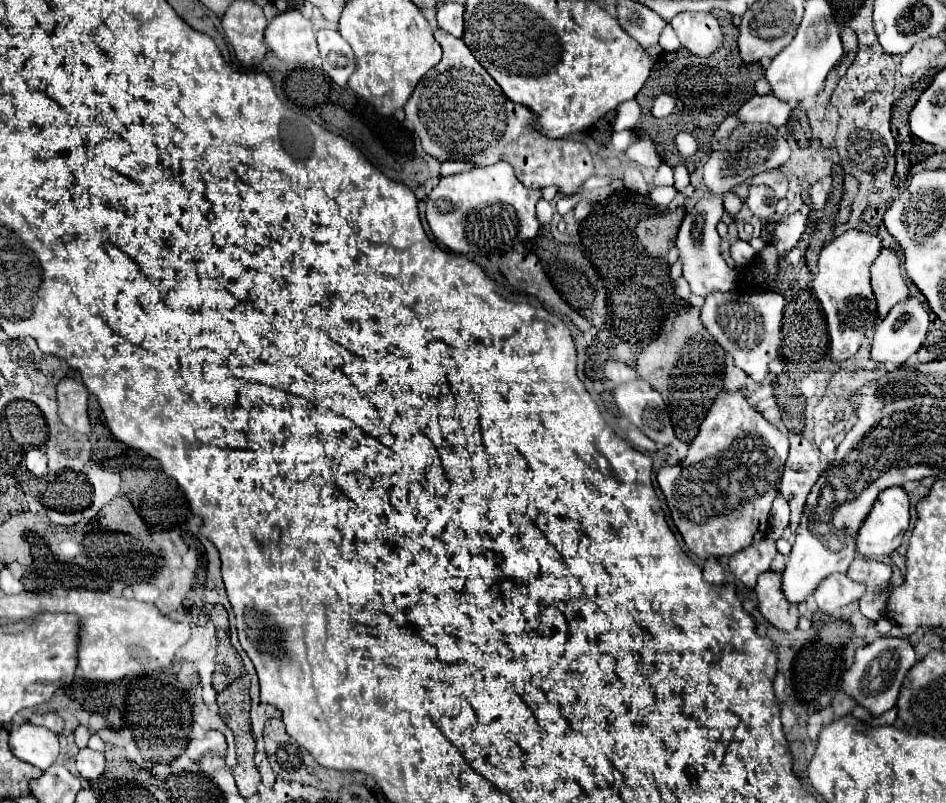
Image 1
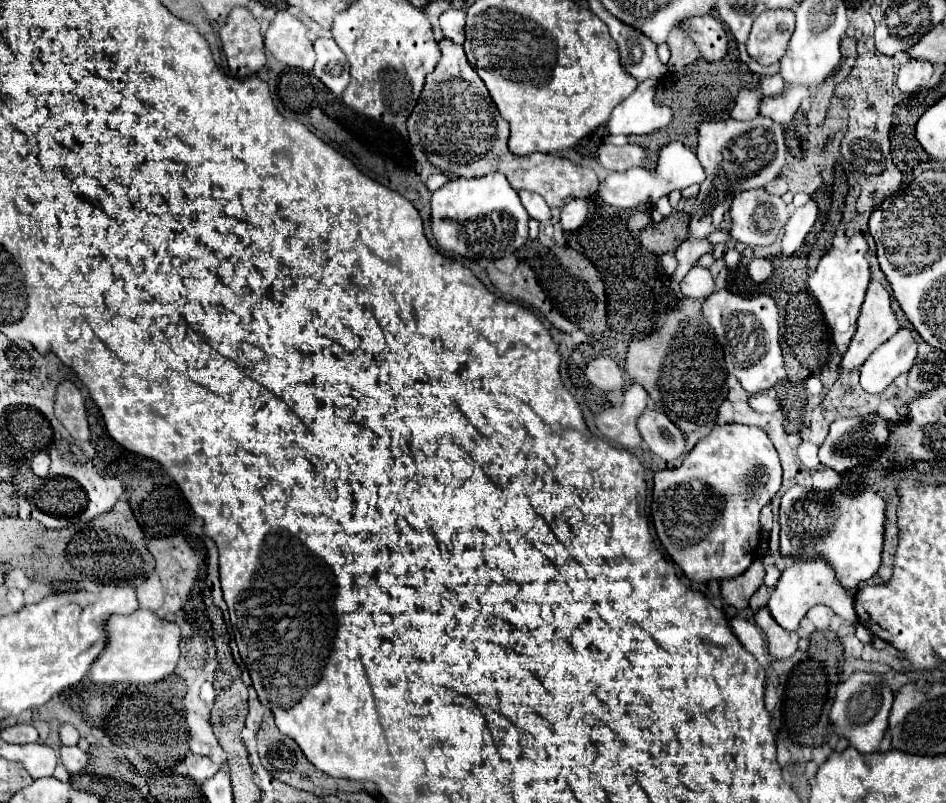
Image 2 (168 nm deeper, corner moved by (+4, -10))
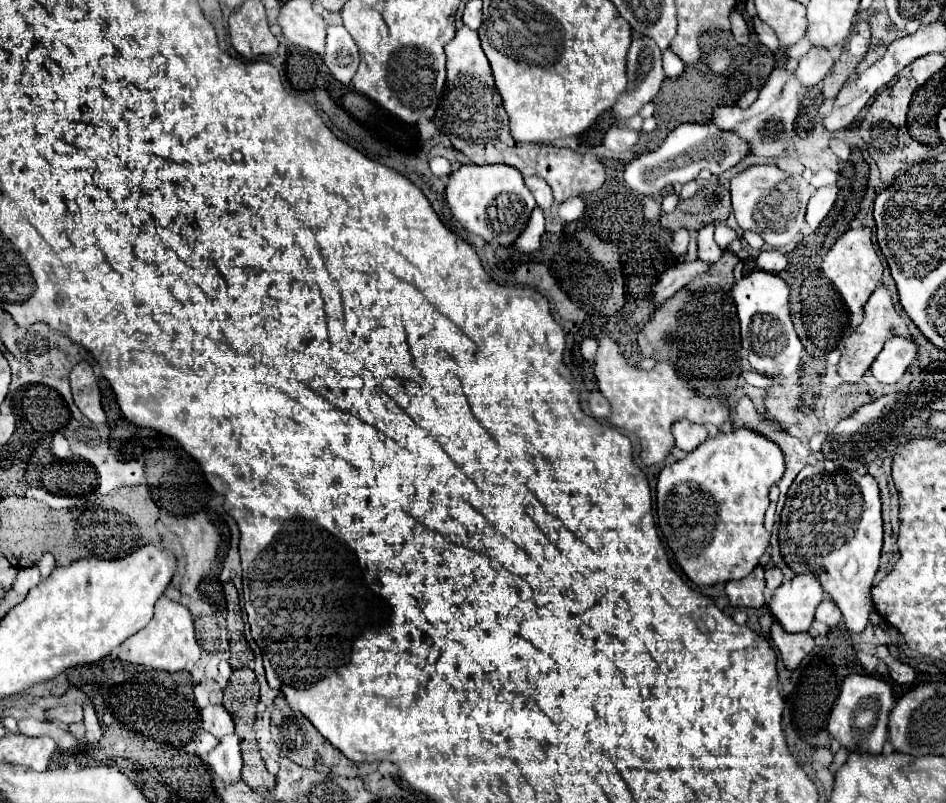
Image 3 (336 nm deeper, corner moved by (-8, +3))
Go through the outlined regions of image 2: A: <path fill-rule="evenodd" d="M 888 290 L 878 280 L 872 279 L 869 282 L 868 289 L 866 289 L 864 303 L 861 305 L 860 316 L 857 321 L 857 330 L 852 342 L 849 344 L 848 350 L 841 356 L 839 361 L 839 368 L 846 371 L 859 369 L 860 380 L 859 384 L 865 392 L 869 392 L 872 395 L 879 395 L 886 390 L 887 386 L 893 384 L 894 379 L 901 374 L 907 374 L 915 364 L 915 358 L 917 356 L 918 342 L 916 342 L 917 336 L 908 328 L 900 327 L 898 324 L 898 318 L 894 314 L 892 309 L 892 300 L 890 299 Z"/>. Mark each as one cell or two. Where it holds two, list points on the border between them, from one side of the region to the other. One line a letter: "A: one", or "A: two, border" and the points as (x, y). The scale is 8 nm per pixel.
A: two, border (901, 327), (886, 339), (859, 368)

